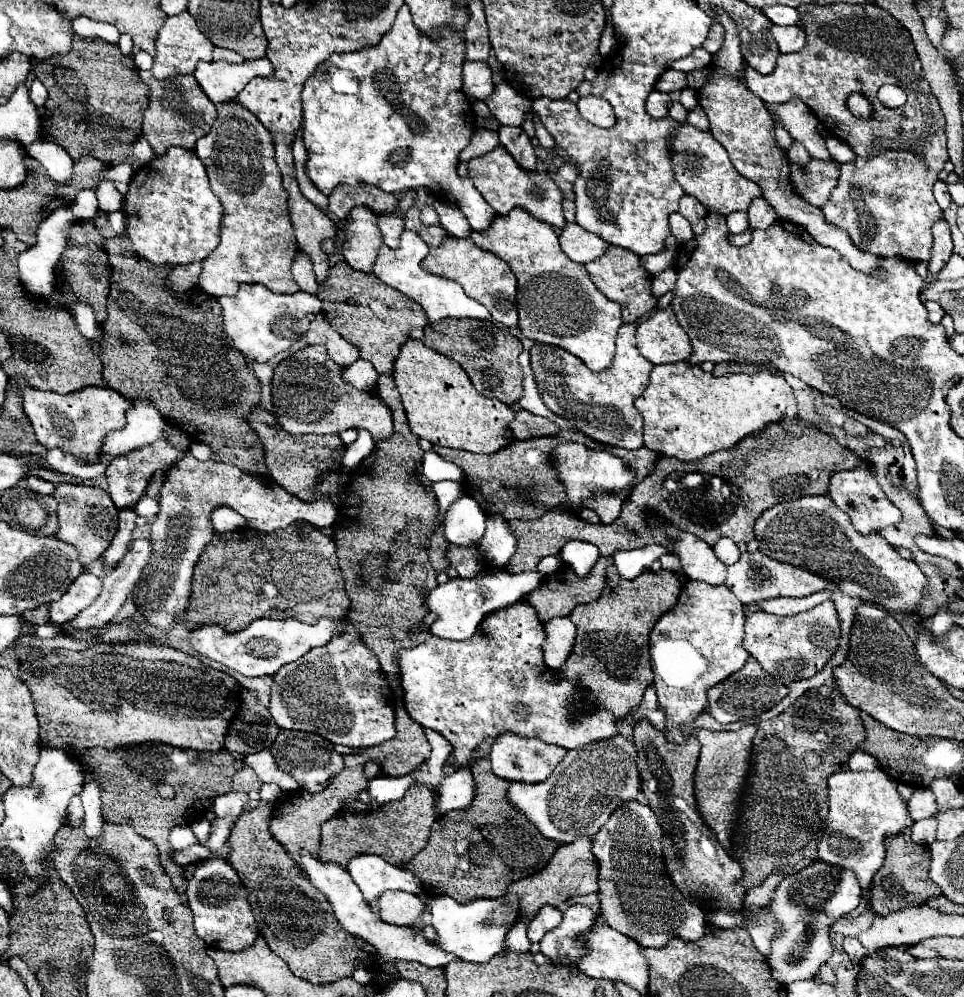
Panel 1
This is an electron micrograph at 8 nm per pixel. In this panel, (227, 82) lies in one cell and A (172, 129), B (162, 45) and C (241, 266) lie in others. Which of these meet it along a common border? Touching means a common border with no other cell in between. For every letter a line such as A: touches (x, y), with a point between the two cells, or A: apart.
A: touches (203, 89)
B: touches (198, 62)
C: touches (225, 102)

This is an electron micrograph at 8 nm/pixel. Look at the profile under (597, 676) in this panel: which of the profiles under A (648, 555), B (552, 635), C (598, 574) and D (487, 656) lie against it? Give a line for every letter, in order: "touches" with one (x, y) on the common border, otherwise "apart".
A: touches (626, 578)
B: touches (572, 642)
C: touches (600, 592)
D: touches (576, 683)

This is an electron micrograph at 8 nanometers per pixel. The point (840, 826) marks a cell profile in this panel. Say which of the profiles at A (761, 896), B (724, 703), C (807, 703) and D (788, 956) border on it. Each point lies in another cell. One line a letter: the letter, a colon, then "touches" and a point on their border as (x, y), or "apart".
A: apart
B: apart
C: touches (828, 810)
D: touches (844, 867)

